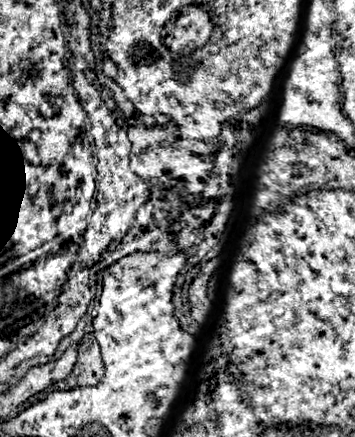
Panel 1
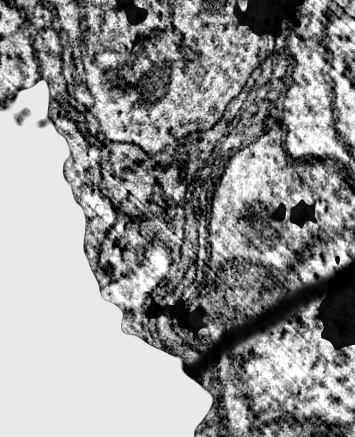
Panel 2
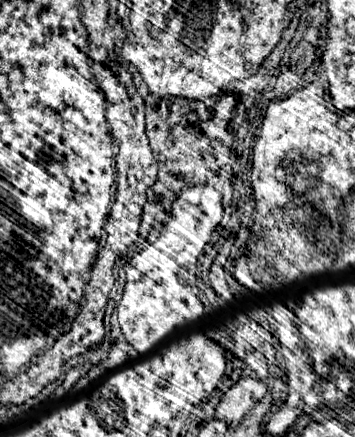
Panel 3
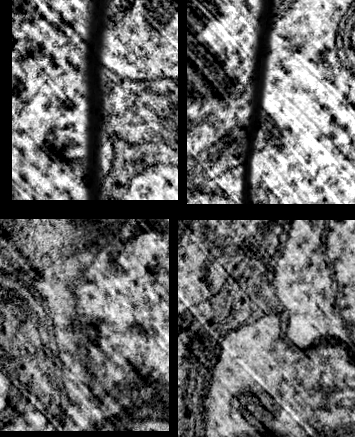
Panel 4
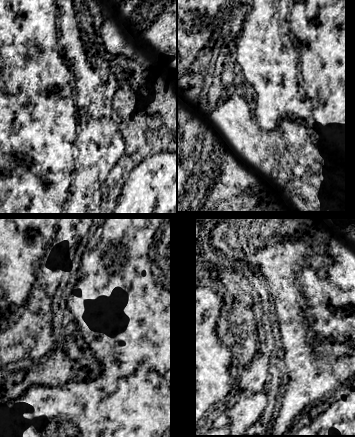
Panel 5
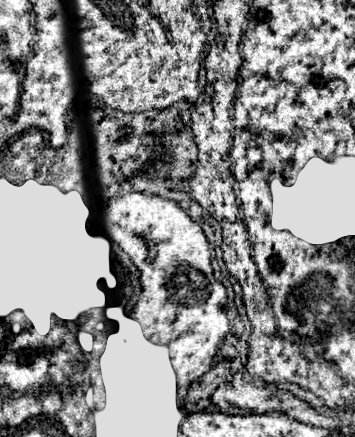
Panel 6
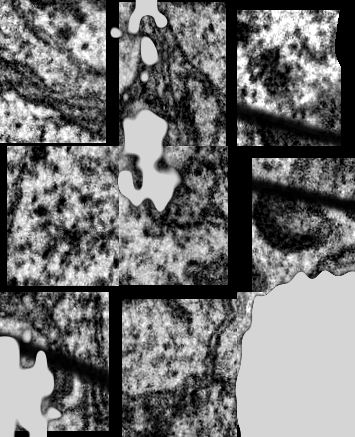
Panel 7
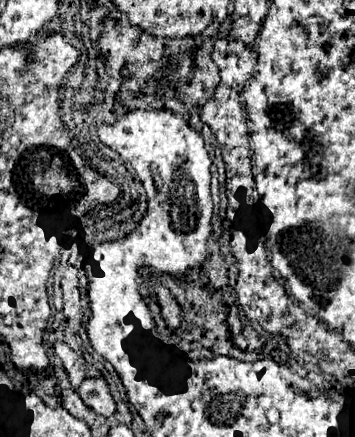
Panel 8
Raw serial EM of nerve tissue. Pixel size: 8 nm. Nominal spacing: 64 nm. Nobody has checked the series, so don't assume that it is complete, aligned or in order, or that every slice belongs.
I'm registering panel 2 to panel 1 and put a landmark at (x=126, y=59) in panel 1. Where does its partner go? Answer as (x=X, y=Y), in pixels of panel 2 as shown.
(x=96, y=90)

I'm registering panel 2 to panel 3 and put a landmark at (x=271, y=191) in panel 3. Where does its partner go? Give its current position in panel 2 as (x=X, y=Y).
(x=228, y=240)

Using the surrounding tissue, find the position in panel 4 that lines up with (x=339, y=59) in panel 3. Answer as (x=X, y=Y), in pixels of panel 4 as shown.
(x=300, y=293)

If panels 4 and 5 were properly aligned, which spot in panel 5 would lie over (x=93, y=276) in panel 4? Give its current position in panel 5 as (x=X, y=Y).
(x=305, y=264)

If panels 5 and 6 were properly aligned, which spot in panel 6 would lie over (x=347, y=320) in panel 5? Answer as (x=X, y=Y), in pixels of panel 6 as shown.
(x=44, y=366)

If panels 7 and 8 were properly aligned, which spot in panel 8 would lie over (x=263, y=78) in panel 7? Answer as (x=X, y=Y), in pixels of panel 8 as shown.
(x=300, y=159)

